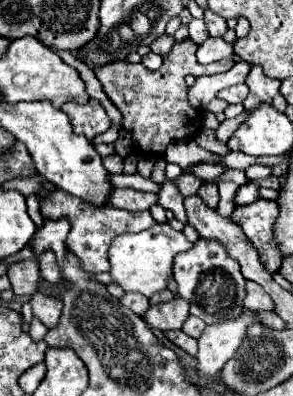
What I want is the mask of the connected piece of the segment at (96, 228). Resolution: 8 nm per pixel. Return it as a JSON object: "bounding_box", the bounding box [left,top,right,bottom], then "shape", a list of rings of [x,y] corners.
{"bounding_box":[41,191,157,275],"shape":[[[55,191],[53,199],[51,199],[51,207],[41,207],[43,215],[67,215],[67,219],[71,219],[71,231],[67,237],[67,249],[71,249],[83,263],[83,269],[95,275],[99,272],[109,271],[109,259],[107,255],[107,247],[111,245],[113,235],[119,233],[127,233],[127,231],[143,231],[153,227],[157,221],[153,219],[151,211],[125,211],[125,209],[115,209],[115,207],[107,207],[105,211],[97,211],[97,207],[83,207],[83,203],[79,203],[79,199],[71,197],[71,195],[63,195],[63,191]]]}

